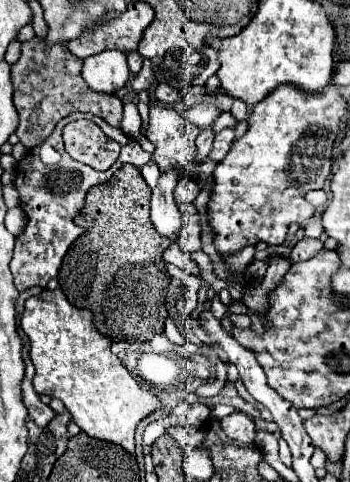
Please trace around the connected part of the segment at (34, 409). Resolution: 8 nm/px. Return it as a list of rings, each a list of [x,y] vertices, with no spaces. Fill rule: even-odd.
[[[20,330],[20,336],[22,336],[22,342],[24,342],[24,362],[26,362],[26,374],[24,374],[24,382],[22,382],[22,390],[24,390],[24,400],[28,402],[28,416],[38,424],[38,426],[48,426],[52,422],[52,418],[56,416],[54,410],[44,404],[40,400],[40,394],[34,390],[32,386],[32,378],[34,378],[34,366],[28,358],[28,340],[26,340],[26,334]]]

